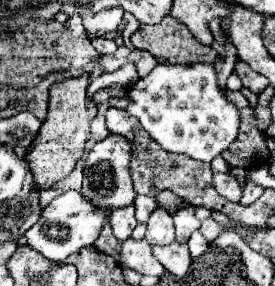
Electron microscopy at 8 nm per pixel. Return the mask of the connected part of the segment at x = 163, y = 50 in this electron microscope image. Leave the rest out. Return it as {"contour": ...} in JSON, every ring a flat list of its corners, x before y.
{"contour":[[170,16,162,24,142,26,132,34,132,44,138,50,148,50,162,64,214,64,218,60,218,52,212,46,200,44,184,24]]}

